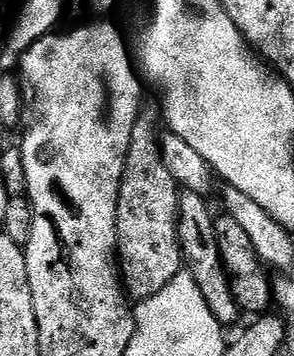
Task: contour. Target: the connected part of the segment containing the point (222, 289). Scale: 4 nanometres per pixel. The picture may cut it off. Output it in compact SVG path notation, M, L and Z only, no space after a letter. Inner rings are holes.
M186 190L179 193L179 245L183 248L183 262L186 271L197 282L201 290L201 298L213 310L213 314L220 324L230 326L238 316L241 316L239 303L231 293L231 283L227 277L227 268L221 258L221 250L217 246L217 234L215 233L215 216L207 205L207 196Z

